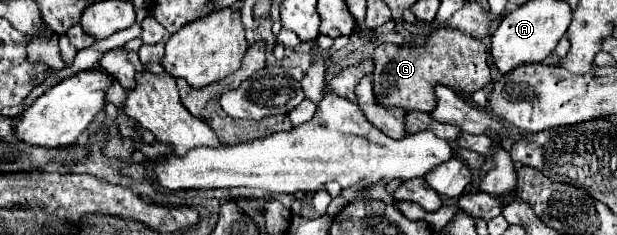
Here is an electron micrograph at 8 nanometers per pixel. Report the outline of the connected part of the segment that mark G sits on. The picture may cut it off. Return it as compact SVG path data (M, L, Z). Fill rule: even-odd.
M440 27L426 37L422 47L398 47L394 43L380 43L374 49L372 81L376 101L380 105L430 113L430 109L436 105L432 95L436 83L448 85L450 89L462 89L464 93L474 93L492 81L488 47L456 27Z

